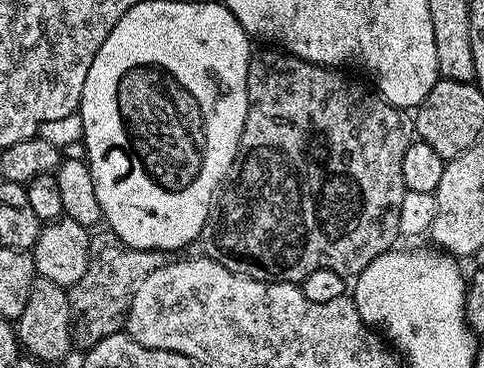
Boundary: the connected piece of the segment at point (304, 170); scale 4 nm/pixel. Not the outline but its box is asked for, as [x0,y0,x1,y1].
[201,49,417,285]

